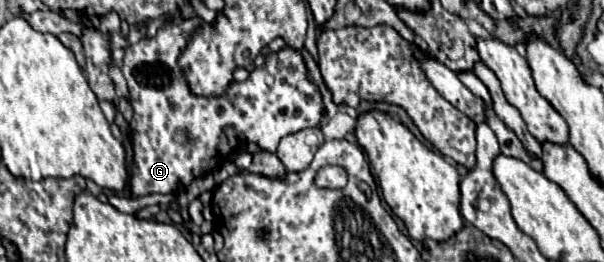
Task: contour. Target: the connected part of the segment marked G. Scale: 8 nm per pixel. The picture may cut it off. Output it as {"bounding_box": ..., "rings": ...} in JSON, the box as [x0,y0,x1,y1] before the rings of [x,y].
{"bounding_box":[123,18,323,196],"rings":[[[197,18],[185,20],[181,26],[167,24],[151,40],[139,40],[129,46],[123,56],[123,74],[129,84],[129,102],[133,106],[133,120],[129,124],[133,140],[133,176],[131,192],[133,196],[145,194],[169,194],[181,192],[195,178],[201,178],[207,172],[213,172],[223,164],[237,148],[247,142],[259,144],[263,150],[277,150],[281,138],[295,134],[299,130],[319,126],[323,116],[323,102],[317,86],[307,78],[303,58],[297,50],[285,48],[265,58],[263,68],[251,72],[245,82],[233,82],[221,98],[201,98],[189,92],[185,78],[179,72],[177,56],[187,46],[189,34],[199,26]]]}

